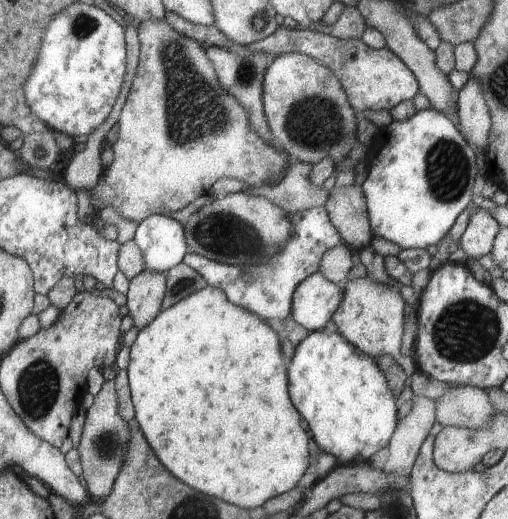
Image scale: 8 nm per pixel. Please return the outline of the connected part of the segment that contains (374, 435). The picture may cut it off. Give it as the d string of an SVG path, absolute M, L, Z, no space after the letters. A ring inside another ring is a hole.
M311 331L298 346L288 349L288 360L292 400L296 400L296 408L310 424L313 439L325 453L334 455L342 464L352 464L360 457L368 462L372 454L390 444L391 436L399 426L397 396L387 383L387 377L383 376L383 371L378 370L377 362L368 353L356 348L338 331L333 334Z

